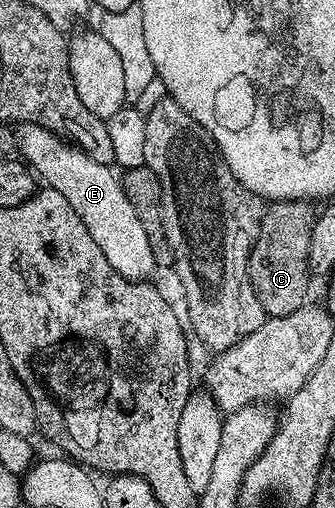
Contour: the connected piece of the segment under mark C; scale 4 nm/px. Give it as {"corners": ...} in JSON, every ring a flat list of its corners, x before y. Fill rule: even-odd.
{"corners":[[272,201,263,210,261,227,257,231,255,246,252,247,249,255,247,274,249,283,253,283,253,291,268,318,287,316,301,308,308,300,307,277,312,276,309,267,309,239,317,216,316,210,311,209,314,208,310,201]]}

